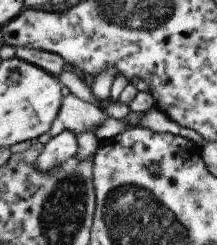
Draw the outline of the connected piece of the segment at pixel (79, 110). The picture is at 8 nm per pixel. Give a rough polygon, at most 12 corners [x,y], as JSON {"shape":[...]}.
{"shape":[[73,94],[62,98],[48,133],[79,136],[109,119]]}

